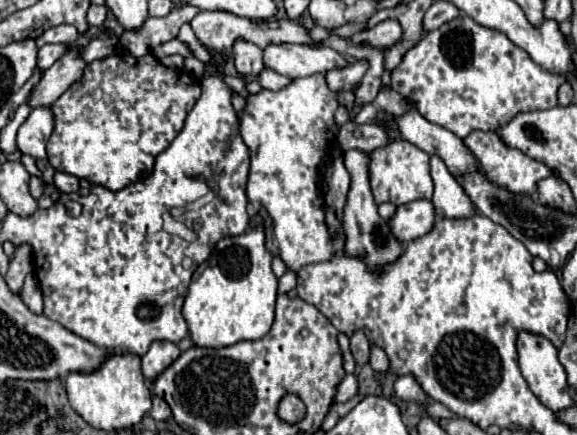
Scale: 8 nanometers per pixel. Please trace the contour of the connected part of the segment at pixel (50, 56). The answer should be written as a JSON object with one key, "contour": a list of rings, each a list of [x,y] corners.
{"contour":[[[46,44],[38,50],[38,68],[46,70],[50,68],[60,56],[64,56],[70,50],[68,44]]]}

